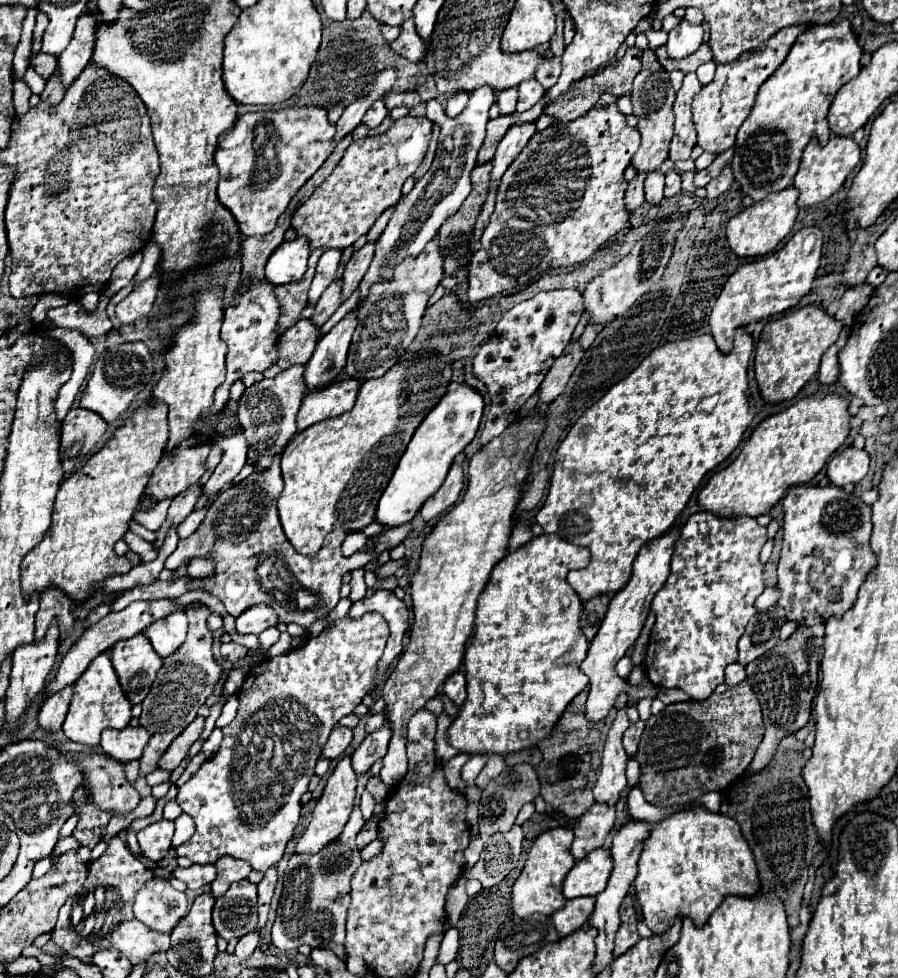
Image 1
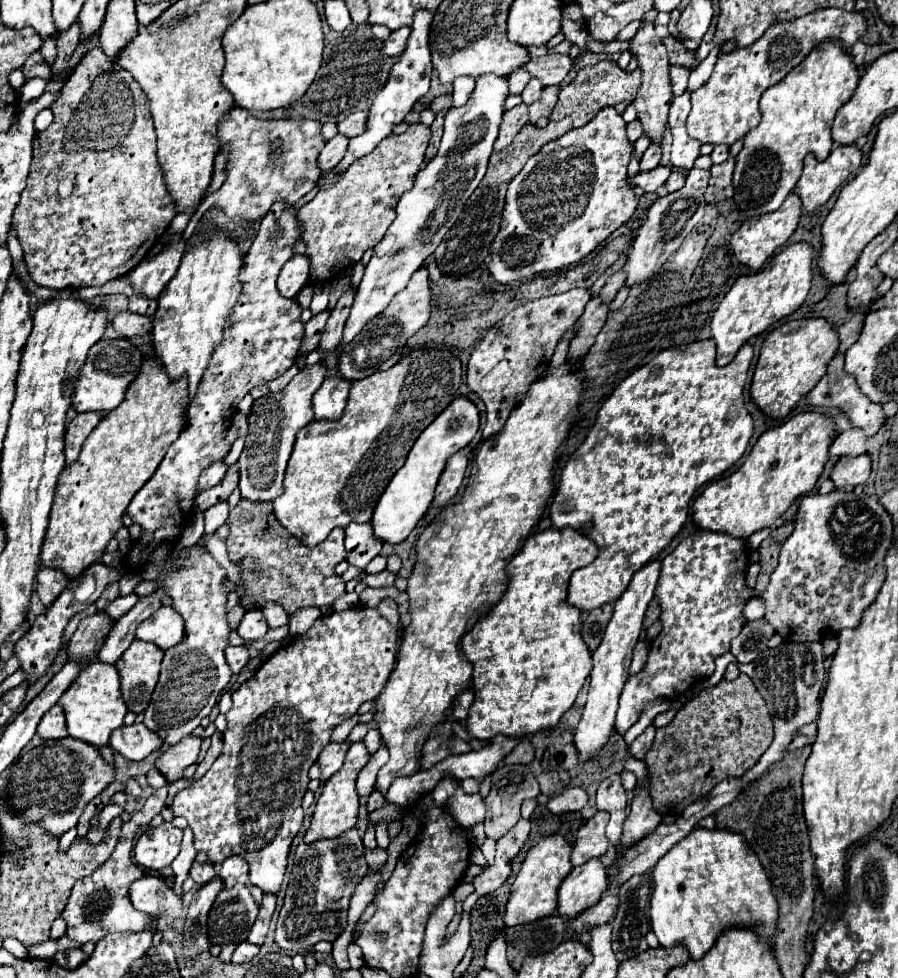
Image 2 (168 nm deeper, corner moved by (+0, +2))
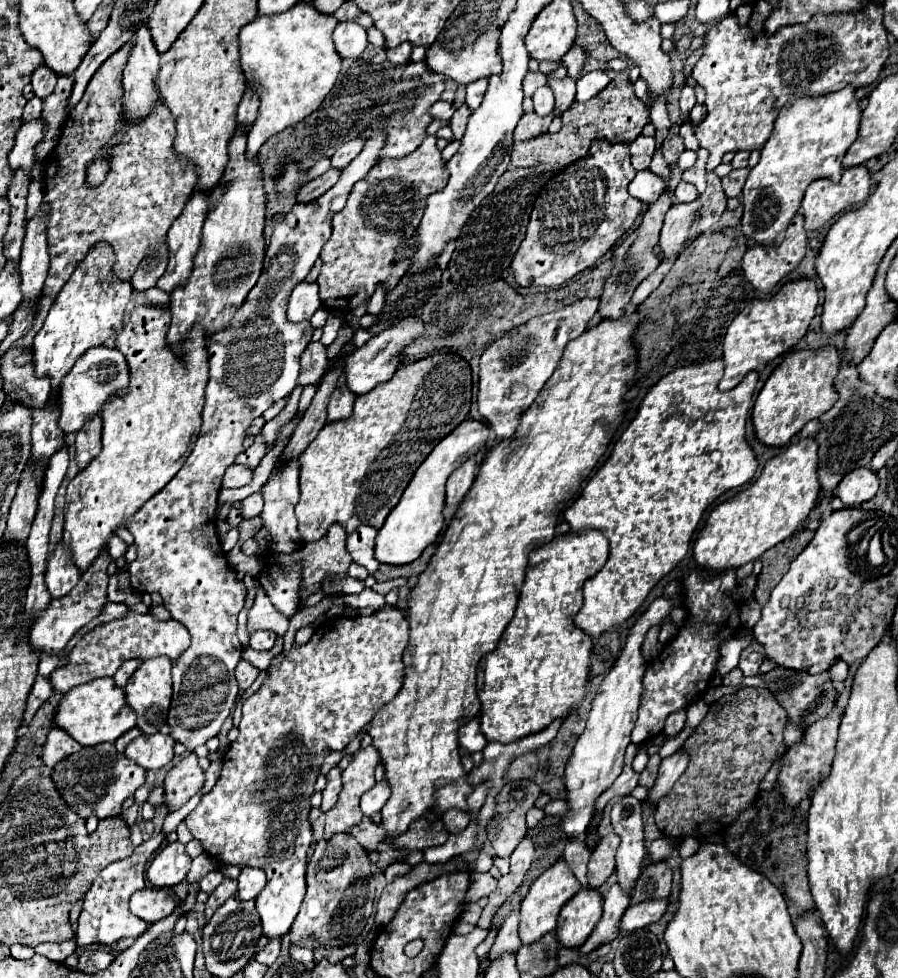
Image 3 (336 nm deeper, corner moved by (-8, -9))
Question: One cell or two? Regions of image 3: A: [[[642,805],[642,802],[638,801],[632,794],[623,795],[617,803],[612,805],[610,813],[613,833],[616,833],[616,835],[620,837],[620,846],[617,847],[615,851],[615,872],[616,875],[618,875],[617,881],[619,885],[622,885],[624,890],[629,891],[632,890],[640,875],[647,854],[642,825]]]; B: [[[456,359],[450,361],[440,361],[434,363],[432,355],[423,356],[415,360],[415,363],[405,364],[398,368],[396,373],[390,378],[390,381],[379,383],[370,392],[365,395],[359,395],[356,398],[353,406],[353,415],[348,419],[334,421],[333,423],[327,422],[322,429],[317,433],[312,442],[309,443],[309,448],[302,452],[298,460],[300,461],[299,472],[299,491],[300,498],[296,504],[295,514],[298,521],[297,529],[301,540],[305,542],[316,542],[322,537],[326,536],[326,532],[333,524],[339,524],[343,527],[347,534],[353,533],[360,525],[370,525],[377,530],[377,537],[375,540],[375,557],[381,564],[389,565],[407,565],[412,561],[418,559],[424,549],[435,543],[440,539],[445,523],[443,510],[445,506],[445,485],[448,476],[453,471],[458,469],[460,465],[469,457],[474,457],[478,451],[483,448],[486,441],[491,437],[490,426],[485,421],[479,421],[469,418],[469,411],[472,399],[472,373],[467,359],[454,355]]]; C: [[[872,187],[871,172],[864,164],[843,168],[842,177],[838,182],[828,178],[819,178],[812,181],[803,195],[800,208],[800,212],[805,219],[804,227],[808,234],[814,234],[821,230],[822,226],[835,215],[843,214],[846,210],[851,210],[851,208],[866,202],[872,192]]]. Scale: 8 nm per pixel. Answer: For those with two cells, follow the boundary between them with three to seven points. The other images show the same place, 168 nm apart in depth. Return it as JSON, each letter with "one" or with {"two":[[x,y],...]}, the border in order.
{"A":"one","B":{"two":[[468,418],[464,419],[433,447],[413,472],[401,497],[385,517],[378,530]]},"C":"one"}

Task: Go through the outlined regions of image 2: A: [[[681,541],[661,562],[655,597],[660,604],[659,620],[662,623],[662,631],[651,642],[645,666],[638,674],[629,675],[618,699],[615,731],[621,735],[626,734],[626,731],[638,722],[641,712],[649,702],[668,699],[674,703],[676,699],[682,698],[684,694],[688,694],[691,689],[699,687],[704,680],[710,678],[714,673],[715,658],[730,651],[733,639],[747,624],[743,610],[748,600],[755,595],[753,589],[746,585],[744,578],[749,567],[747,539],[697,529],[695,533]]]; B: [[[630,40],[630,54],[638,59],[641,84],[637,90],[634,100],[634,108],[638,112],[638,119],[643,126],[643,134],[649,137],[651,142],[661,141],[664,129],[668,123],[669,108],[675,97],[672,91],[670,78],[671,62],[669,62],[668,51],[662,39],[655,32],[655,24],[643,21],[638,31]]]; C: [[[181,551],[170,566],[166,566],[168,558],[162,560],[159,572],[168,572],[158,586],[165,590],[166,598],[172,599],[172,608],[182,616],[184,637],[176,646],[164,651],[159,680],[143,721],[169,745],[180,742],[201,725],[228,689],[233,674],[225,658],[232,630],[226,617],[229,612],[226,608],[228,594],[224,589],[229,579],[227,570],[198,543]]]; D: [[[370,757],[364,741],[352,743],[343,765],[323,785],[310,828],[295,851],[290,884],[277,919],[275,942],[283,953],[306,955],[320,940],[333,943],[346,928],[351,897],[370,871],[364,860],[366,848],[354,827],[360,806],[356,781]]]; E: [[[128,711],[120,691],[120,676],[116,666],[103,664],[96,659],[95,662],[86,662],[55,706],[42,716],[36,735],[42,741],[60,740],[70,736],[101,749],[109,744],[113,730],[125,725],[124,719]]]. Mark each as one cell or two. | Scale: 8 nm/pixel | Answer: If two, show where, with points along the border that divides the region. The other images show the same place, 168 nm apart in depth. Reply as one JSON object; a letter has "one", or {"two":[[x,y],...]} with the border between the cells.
{"A":"one","B":"one","C":"one","D":{"two":[[354,828],[350,827],[335,837],[318,838],[310,843],[304,841]]},"E":{"two":[[57,703],[63,712],[69,735]]}}

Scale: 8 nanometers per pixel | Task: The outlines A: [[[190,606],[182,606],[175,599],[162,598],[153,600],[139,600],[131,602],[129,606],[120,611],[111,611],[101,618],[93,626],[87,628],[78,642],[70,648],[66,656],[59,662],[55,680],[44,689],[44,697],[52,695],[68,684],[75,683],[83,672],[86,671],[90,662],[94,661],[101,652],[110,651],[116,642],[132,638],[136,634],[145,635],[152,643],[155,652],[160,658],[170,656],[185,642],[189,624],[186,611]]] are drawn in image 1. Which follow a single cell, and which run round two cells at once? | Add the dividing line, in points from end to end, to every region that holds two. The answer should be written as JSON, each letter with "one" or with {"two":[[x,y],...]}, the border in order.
{"A":{"two":[[184,613],[176,610],[164,618],[151,623],[143,633]]}}

